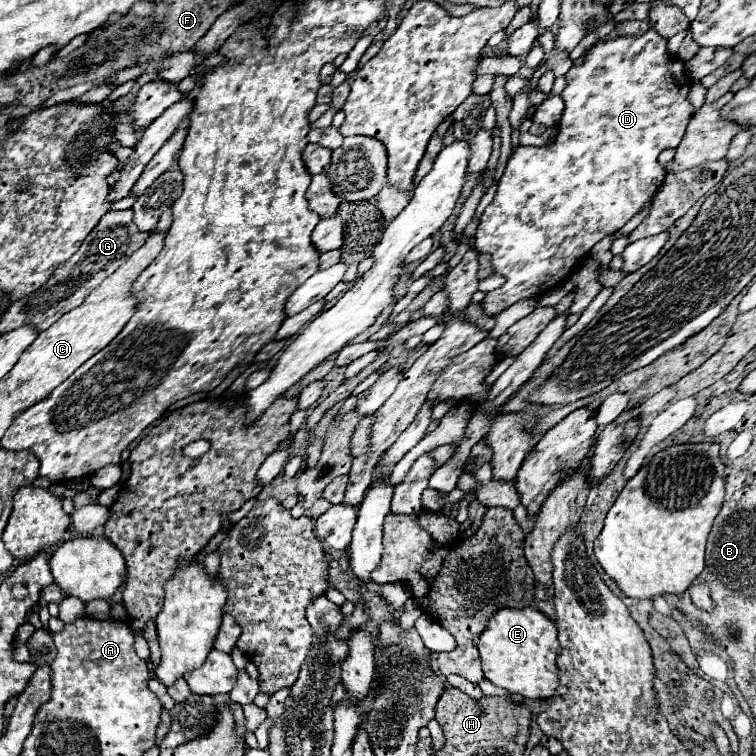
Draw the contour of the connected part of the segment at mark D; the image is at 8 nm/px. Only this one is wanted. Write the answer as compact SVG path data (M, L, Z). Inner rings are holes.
M648 30L642 36L628 36L628 38L616 38L616 40L606 40L606 42L598 42L594 48L590 48L590 52L586 54L586 60L582 64L574 64L568 72L566 72L566 88L562 92L562 100L564 100L564 114L562 120L558 124L558 134L554 140L554 146L550 148L534 148L534 146L518 146L516 152L510 156L504 176L500 178L500 186L496 192L496 198L492 200L492 204L484 210L478 232L476 232L476 242L474 246L482 252L488 252L492 256L492 266L494 270L506 278L504 286L498 290L492 290L486 294L486 298L482 300L486 314L498 314L504 308L508 308L510 304L522 300L522 298L530 298L530 296L538 296L548 292L552 286L556 286L558 282L562 282L570 270L574 270L584 256L590 252L590 248L602 240L606 234L612 234L616 230L620 230L660 188L666 172L658 162L658 154L666 148L676 148L686 132L686 126L694 114L694 108L688 102L688 90L692 86L690 78L684 74L684 64L680 60L676 60L676 56L666 52L666 42L660 34L656 34L656 30Z

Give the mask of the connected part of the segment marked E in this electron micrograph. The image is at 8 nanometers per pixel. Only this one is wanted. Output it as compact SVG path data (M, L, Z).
M532 606L522 610L502 608L490 618L478 642L484 676L510 694L520 694L522 698L550 698L558 686L556 658L560 654L560 642L556 634L556 624Z

